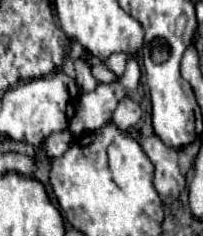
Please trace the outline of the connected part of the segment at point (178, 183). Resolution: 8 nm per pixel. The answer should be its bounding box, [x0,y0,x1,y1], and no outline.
[139,135,185,197]

